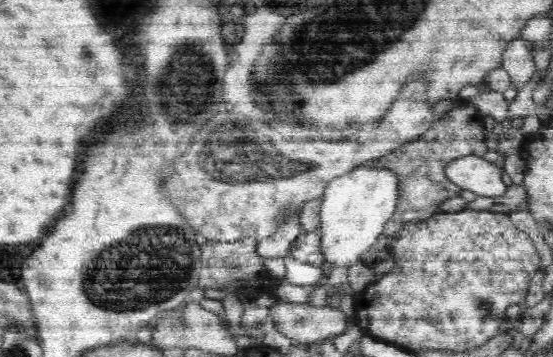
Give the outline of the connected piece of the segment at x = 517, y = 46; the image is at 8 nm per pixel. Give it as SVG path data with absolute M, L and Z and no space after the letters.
M517 38L507 44L504 54L502 68L507 71L512 86L519 91L531 80L533 72L537 70L532 49L527 46L526 40Z

